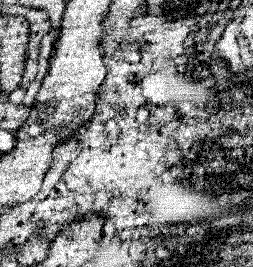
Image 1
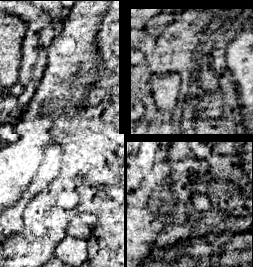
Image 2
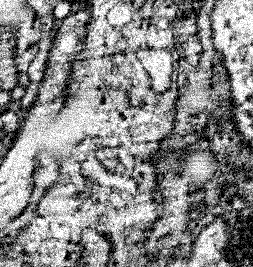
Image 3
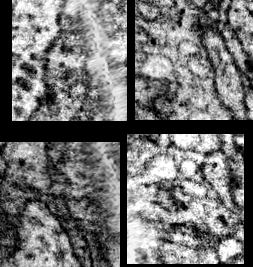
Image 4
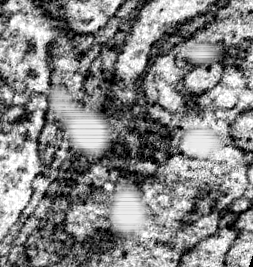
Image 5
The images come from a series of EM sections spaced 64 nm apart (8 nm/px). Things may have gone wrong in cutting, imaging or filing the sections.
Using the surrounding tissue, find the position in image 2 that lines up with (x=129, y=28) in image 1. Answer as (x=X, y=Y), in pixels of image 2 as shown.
(x=146, y=35)

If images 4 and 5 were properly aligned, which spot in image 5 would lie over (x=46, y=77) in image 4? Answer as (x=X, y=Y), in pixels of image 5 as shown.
(x=41, y=118)

